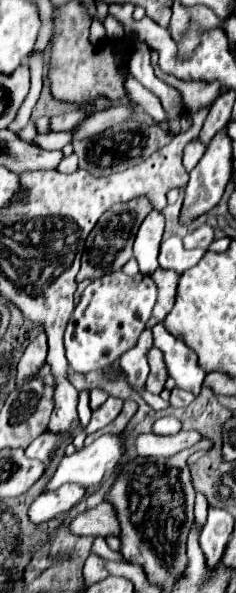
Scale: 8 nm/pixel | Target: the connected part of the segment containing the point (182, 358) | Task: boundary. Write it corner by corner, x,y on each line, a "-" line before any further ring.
162,323
152,327
152,335
154,335
154,347
158,347
164,353
164,365
168,375
176,381
180,389
198,395
206,373
198,367
196,353
174,335
168,335

